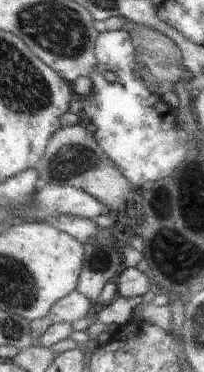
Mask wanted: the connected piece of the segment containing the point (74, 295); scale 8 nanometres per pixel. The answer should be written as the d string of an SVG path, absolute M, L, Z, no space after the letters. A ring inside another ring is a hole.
M74 290L56 301L48 315L53 323L68 322L78 326L80 318L84 318L87 313L93 310L97 310L96 306L78 290Z

